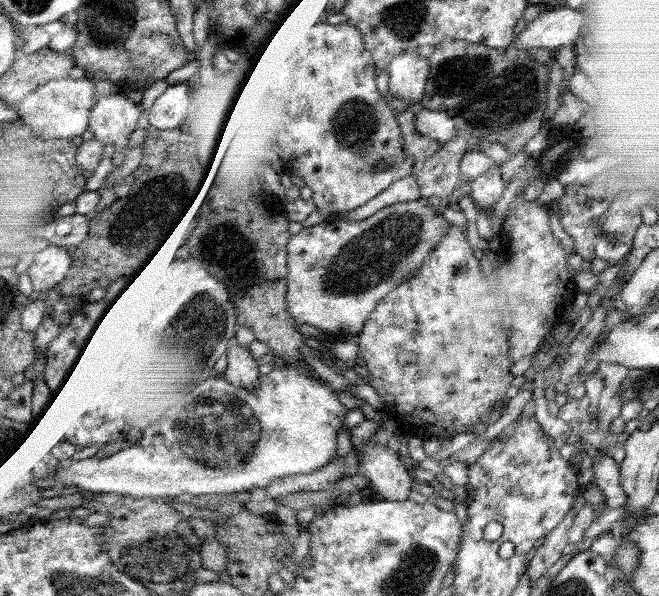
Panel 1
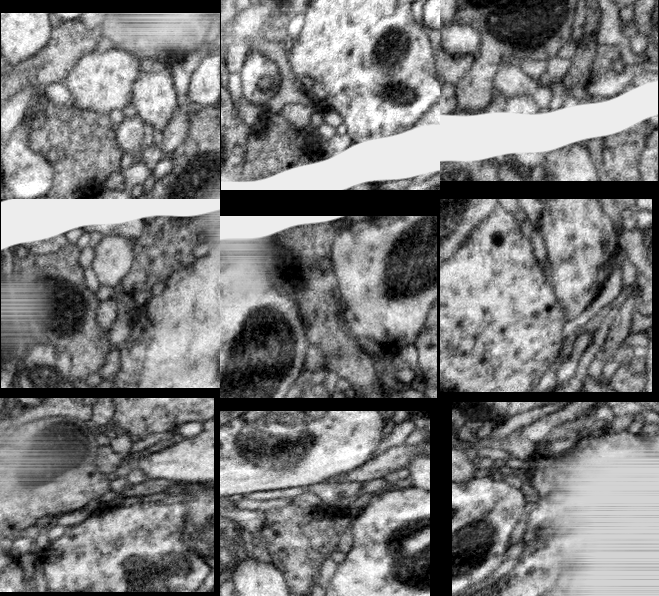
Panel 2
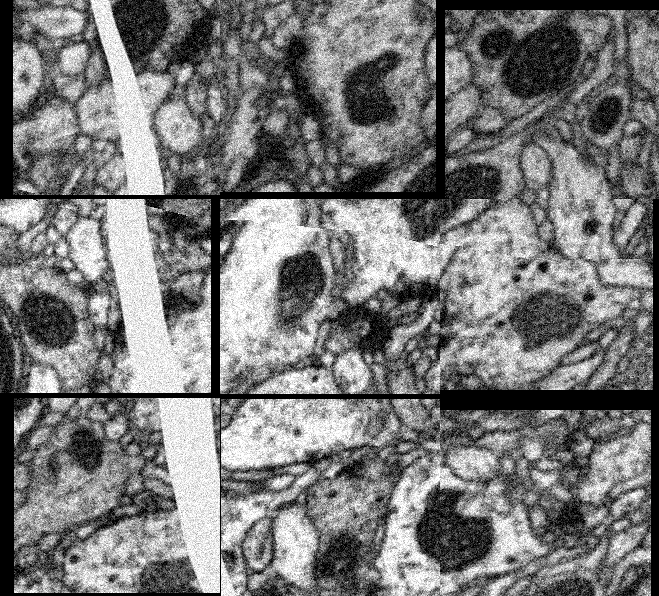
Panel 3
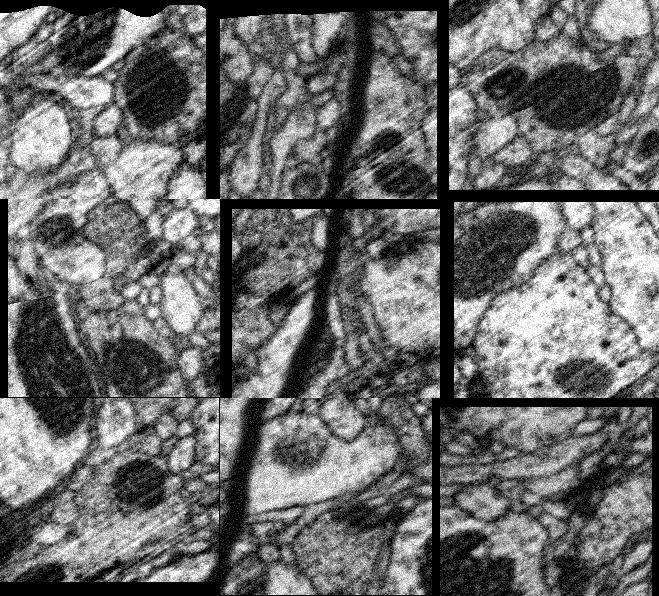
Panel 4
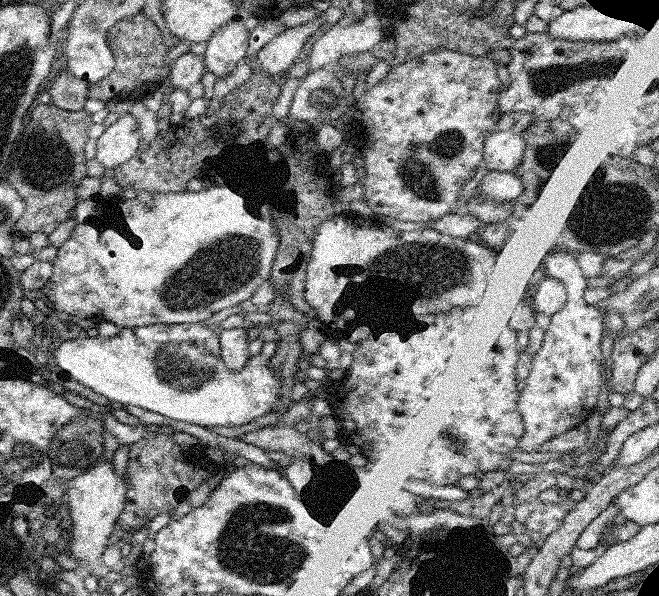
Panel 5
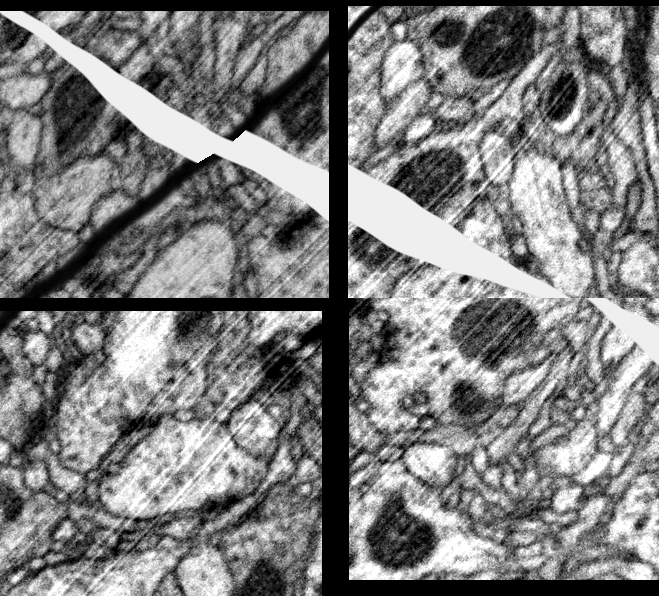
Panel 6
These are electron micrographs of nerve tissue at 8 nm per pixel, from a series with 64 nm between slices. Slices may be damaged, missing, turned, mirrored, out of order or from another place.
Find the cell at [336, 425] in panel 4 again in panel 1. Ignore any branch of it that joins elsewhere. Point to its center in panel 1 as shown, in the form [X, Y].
[242, 371]

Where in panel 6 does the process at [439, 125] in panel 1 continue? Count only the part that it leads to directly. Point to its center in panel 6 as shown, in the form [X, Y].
[415, 101]

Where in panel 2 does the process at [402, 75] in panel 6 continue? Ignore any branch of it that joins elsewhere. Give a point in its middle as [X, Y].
[440, 4]

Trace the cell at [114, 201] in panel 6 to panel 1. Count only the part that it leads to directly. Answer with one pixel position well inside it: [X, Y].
[114, 120]

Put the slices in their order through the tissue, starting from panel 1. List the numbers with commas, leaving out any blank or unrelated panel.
1, 2, 5, 4, 3, 6

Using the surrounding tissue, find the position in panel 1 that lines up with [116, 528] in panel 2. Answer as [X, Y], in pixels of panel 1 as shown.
[46, 538]

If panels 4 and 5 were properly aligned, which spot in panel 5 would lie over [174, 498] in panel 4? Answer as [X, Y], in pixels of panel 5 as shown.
[10, 313]

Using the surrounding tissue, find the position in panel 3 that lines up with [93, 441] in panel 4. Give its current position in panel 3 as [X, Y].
[41, 405]

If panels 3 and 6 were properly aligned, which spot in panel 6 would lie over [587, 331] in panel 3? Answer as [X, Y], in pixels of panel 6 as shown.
[531, 341]

